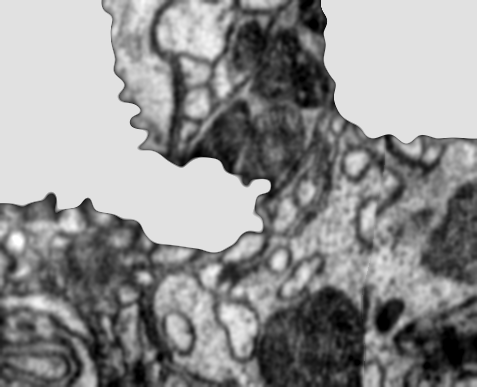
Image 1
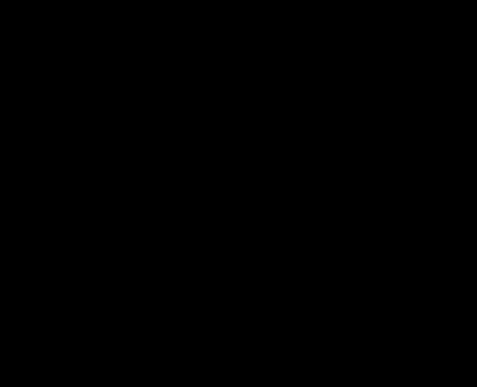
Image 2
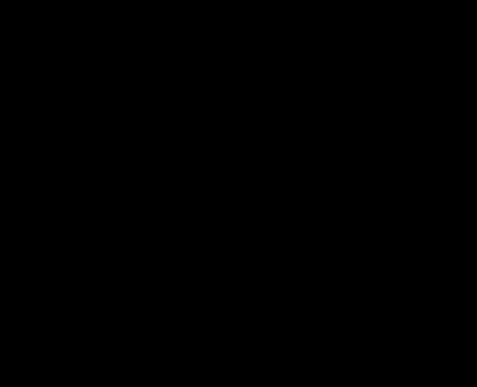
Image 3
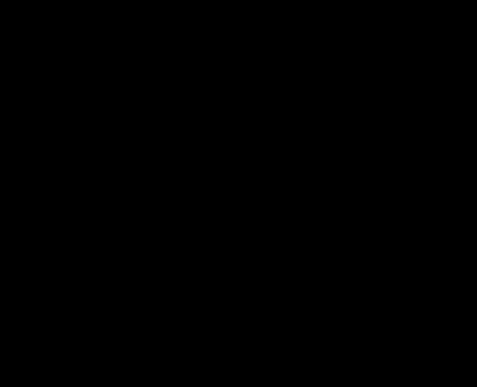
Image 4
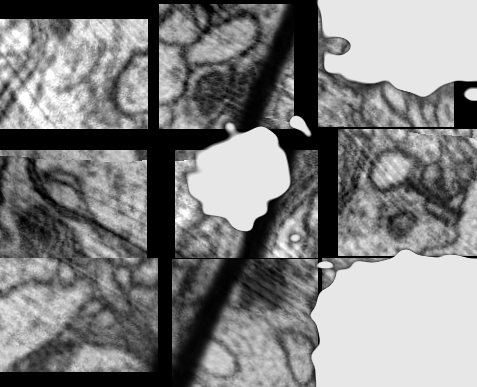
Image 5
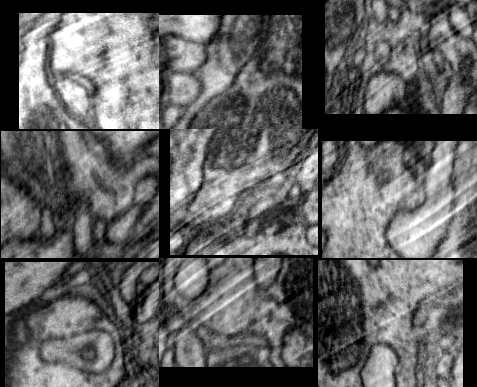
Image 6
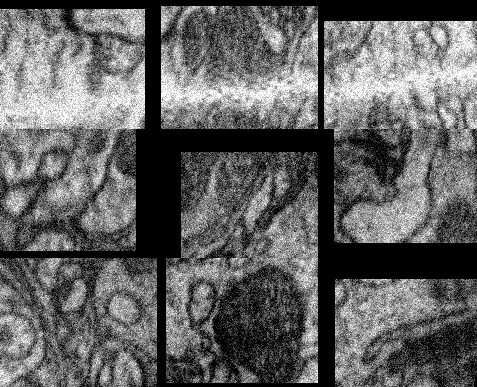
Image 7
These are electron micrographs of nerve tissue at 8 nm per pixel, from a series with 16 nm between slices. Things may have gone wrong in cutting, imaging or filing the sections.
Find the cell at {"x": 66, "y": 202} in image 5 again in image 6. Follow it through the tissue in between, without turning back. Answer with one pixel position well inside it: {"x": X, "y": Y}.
{"x": 74, "y": 97}

